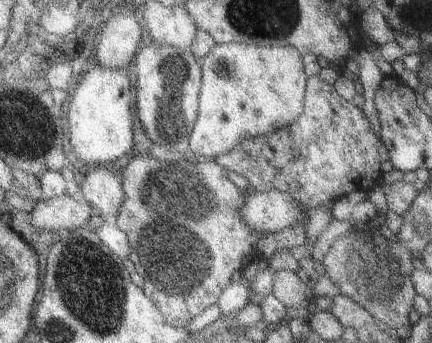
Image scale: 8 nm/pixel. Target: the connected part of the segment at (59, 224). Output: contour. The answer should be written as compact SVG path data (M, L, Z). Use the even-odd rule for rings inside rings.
M57 196L39 200L32 208L30 226L34 230L63 230L64 232L84 227L94 213L84 200L74 200L70 196Z

